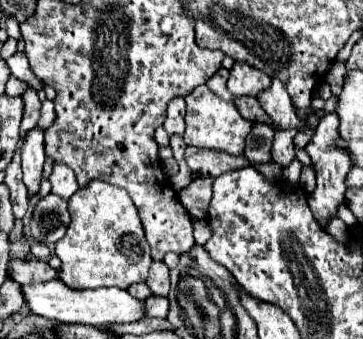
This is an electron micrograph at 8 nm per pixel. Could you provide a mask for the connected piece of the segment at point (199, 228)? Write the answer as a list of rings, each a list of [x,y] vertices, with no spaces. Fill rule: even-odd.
[[[194,216],[192,218],[192,226],[194,226],[194,238],[196,238],[196,244],[204,244],[210,236],[212,236],[212,230],[210,230],[210,224],[206,220],[198,220]]]

